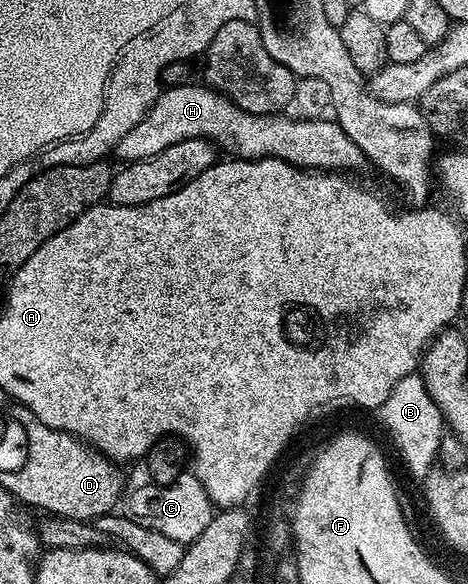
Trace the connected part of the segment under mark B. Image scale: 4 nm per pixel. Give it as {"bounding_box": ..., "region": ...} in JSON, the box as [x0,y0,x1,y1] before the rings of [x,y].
{"bounding_box":[378,372,445,480],"region":[[[418,372],[399,380],[398,385],[390,392],[390,397],[378,410],[383,426],[390,432],[395,446],[404,462],[405,468],[422,480],[435,465],[435,458],[442,440],[445,422],[437,404],[429,396],[424,378]]]}

